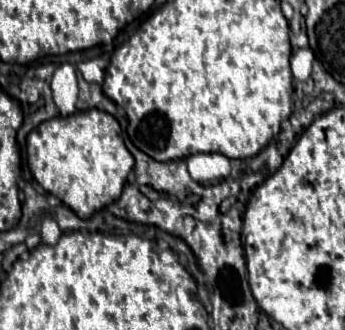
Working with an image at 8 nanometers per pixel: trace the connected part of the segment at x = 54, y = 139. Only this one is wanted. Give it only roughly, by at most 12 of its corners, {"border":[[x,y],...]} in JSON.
{"border":[[75,111],[27,135],[37,183],[81,219],[133,169],[117,119]]}

